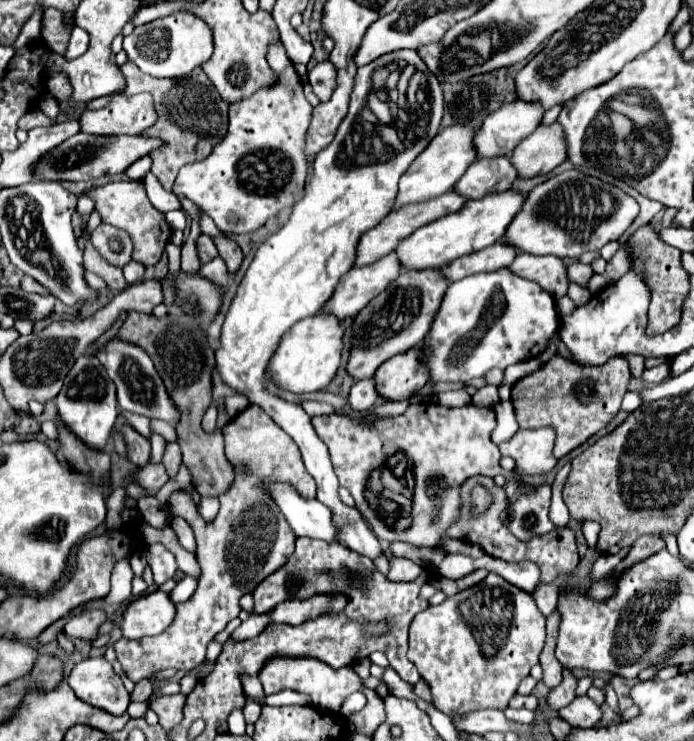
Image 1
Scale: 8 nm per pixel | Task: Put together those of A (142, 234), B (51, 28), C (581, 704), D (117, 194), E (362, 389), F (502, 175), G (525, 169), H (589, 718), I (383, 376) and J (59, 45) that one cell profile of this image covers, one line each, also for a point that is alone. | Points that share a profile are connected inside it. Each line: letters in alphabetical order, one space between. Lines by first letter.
A D
B J
C H
E
F
G
I

